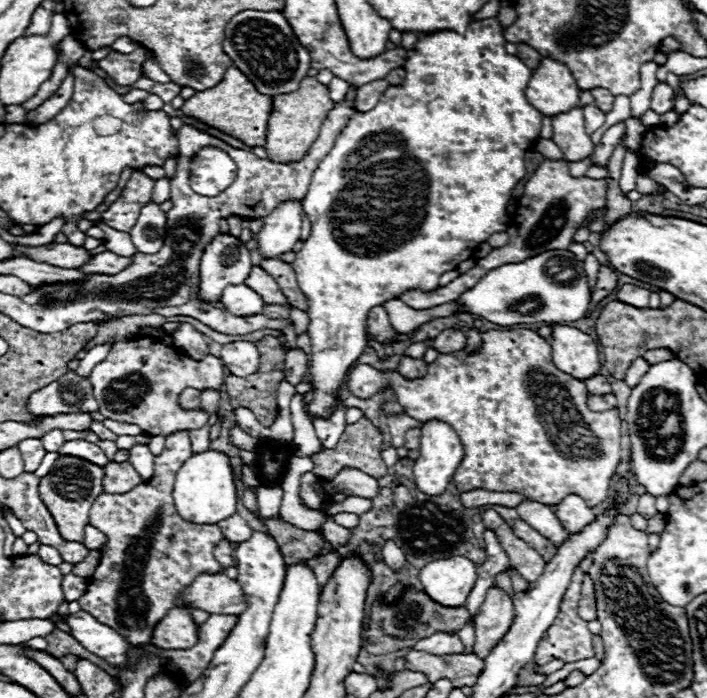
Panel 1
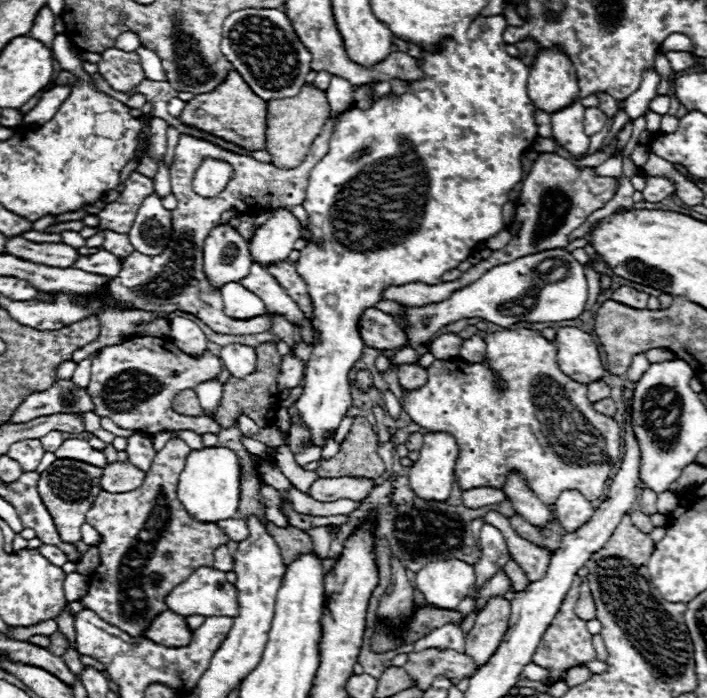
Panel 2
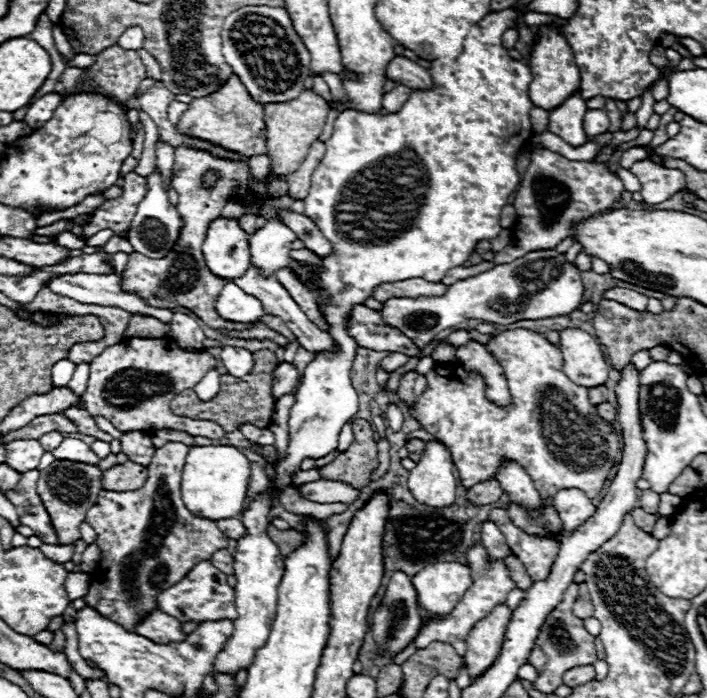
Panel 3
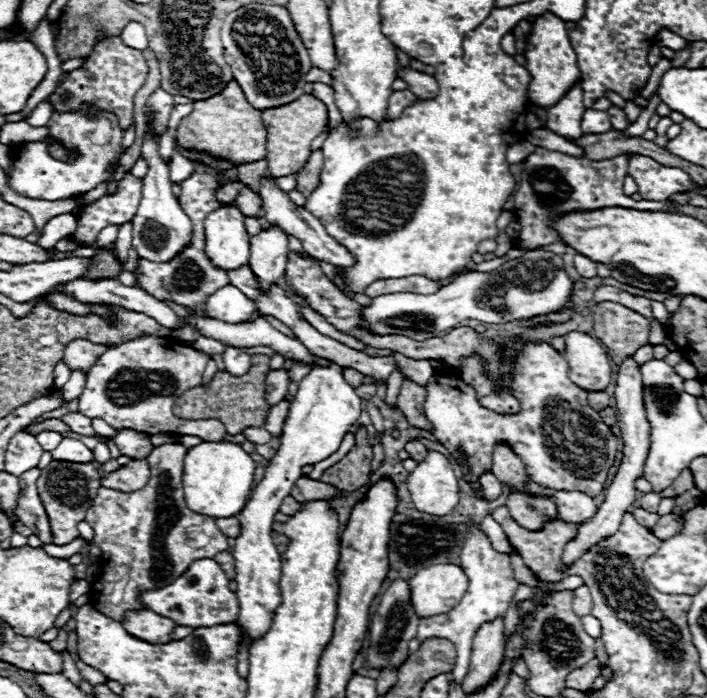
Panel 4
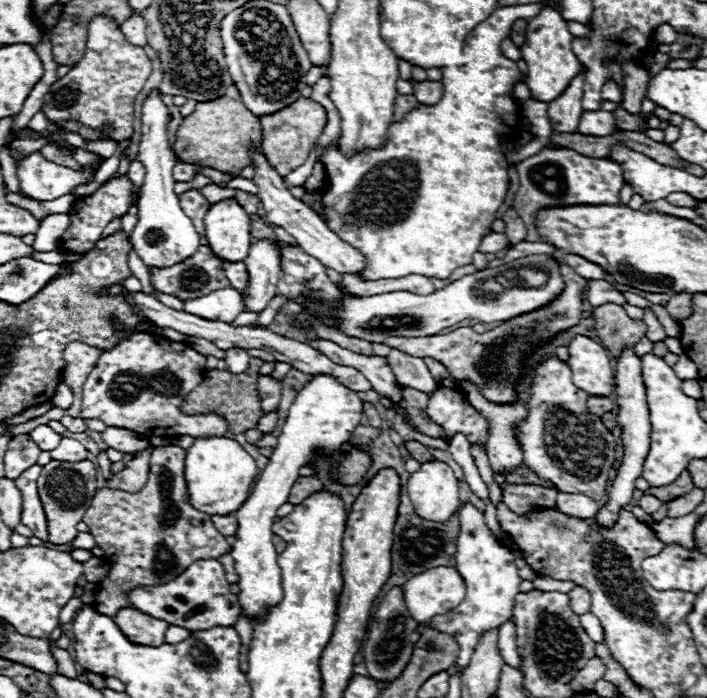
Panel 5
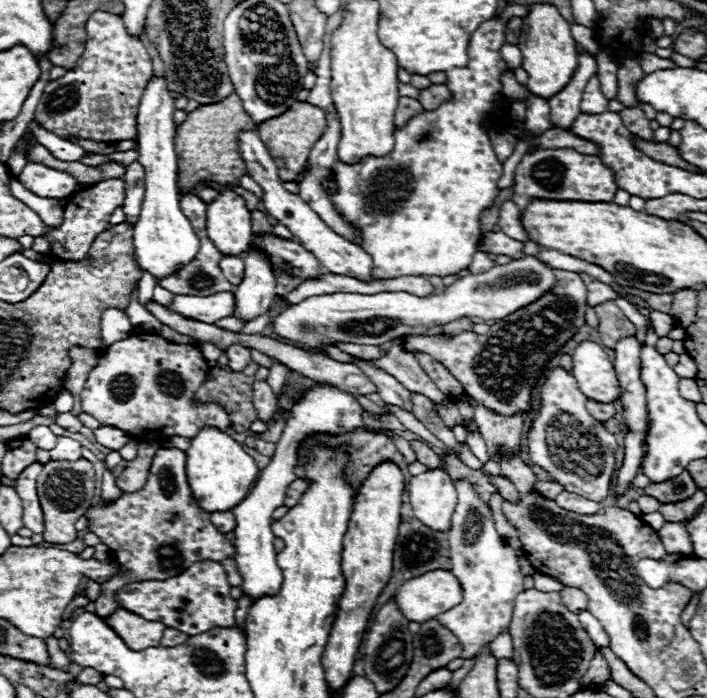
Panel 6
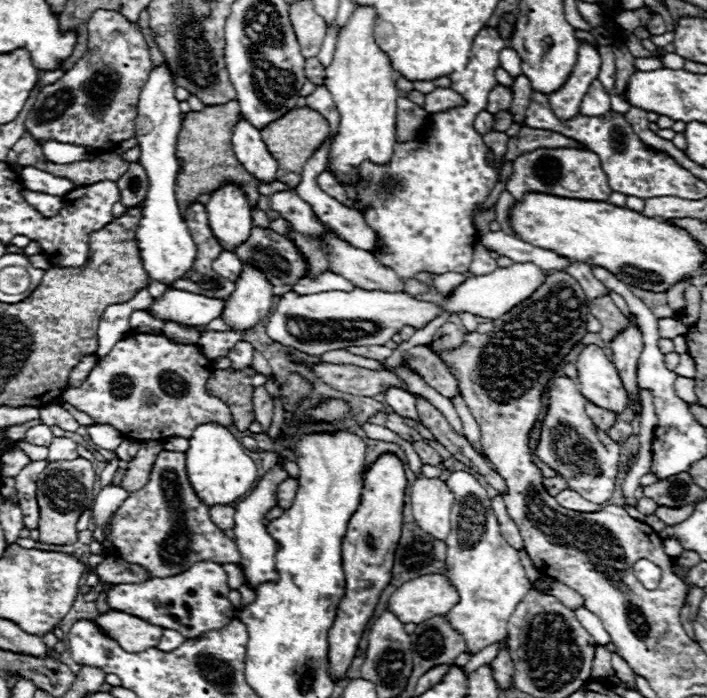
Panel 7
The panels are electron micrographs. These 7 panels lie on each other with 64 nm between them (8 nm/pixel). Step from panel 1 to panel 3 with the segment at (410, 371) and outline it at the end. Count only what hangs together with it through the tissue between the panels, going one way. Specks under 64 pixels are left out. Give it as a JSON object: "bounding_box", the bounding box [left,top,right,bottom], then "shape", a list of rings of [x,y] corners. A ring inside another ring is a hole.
{"bounding_box":[398,372,426,408],"shape":[[[406,372],[400,378],[400,388],[398,388],[398,398],[400,402],[404,402],[408,408],[412,408],[412,404],[420,398],[420,394],[426,388],[426,378],[416,374],[416,372]]]}

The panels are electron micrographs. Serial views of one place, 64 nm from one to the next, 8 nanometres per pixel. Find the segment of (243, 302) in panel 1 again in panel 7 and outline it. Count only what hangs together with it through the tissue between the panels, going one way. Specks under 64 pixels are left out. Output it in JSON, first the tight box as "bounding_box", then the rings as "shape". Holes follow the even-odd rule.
{"bounding_box":[146,288,224,326],"shape":[[[168,288],[160,298],[154,298],[146,312],[164,322],[176,322],[182,326],[208,324],[224,310],[224,300],[206,298],[200,294]]]}

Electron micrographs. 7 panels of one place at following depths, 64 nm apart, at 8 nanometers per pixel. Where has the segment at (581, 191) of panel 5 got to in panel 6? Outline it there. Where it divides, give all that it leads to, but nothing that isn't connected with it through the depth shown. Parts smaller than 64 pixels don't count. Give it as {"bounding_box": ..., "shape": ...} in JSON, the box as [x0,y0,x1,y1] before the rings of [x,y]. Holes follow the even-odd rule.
{"bounding_box":[514,148,616,208],"shape":[[[570,148],[560,150],[536,150],[524,154],[514,174],[514,196],[518,208],[524,208],[530,198],[550,200],[582,200],[582,202],[612,202],[616,194],[612,172],[602,164],[598,156],[580,154]]]}

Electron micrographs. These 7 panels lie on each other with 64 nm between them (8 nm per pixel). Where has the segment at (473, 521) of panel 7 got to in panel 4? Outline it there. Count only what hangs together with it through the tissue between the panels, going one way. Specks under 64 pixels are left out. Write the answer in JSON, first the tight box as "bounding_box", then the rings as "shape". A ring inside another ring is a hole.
{"bounding_box":[418,526,520,682],"shape":[[[480,526],[468,528],[468,536],[466,536],[464,548],[460,552],[460,566],[468,574],[468,592],[464,594],[460,604],[456,608],[452,608],[452,612],[422,618],[420,628],[418,628],[420,642],[426,638],[432,638],[432,636],[438,636],[438,638],[448,638],[456,644],[456,652],[458,652],[456,666],[454,666],[456,682],[462,682],[462,678],[468,672],[468,662],[470,662],[470,654],[472,654],[470,650],[472,650],[472,640],[476,636],[476,630],[480,628],[480,624],[492,622],[496,618],[504,618],[504,614],[520,586],[520,582],[514,578],[514,572],[510,566],[510,554],[496,552],[492,548],[488,536],[480,530]]]}

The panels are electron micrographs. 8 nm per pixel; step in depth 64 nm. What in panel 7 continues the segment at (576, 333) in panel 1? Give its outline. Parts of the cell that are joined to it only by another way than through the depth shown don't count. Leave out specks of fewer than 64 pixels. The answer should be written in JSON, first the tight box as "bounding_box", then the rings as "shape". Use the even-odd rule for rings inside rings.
{"bounding_box":[576,344,630,414],"shape":[[[588,344],[578,356],[576,368],[580,382],[578,388],[588,402],[614,414],[622,414],[628,408],[630,400],[620,374],[602,348]]]}

